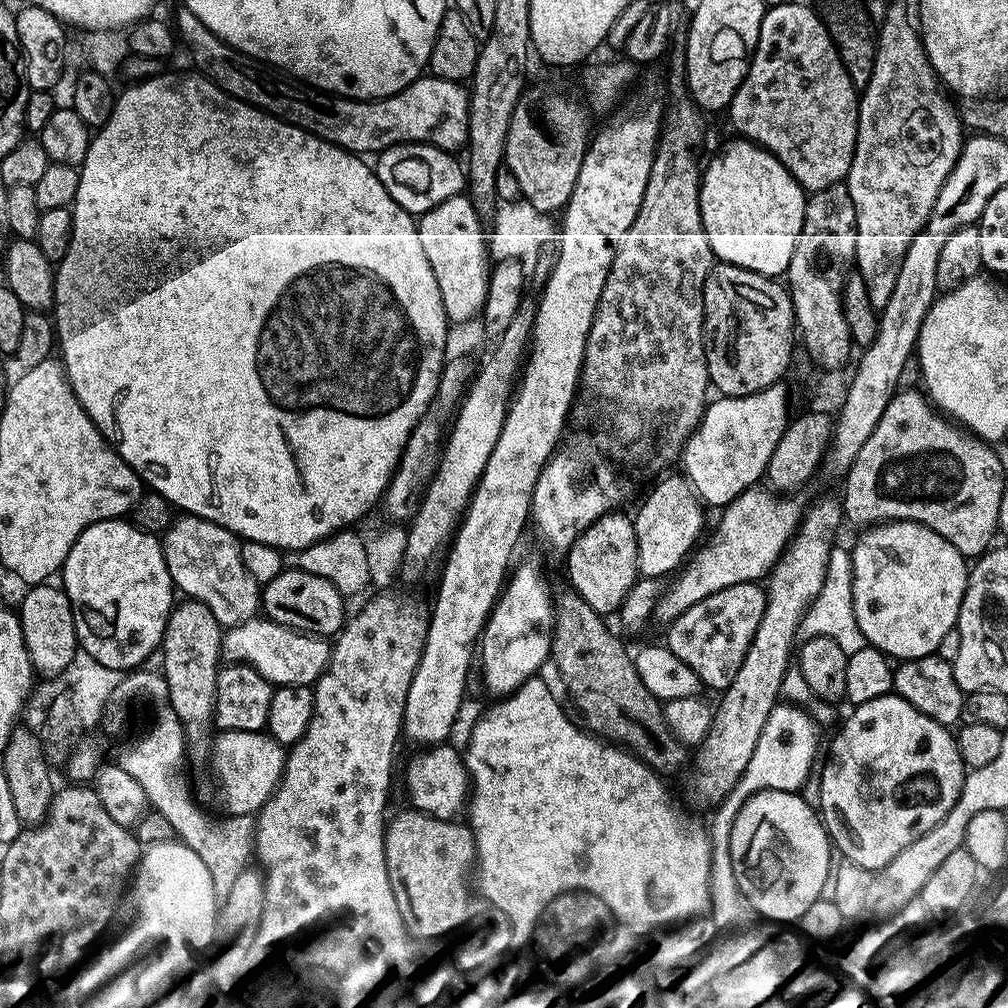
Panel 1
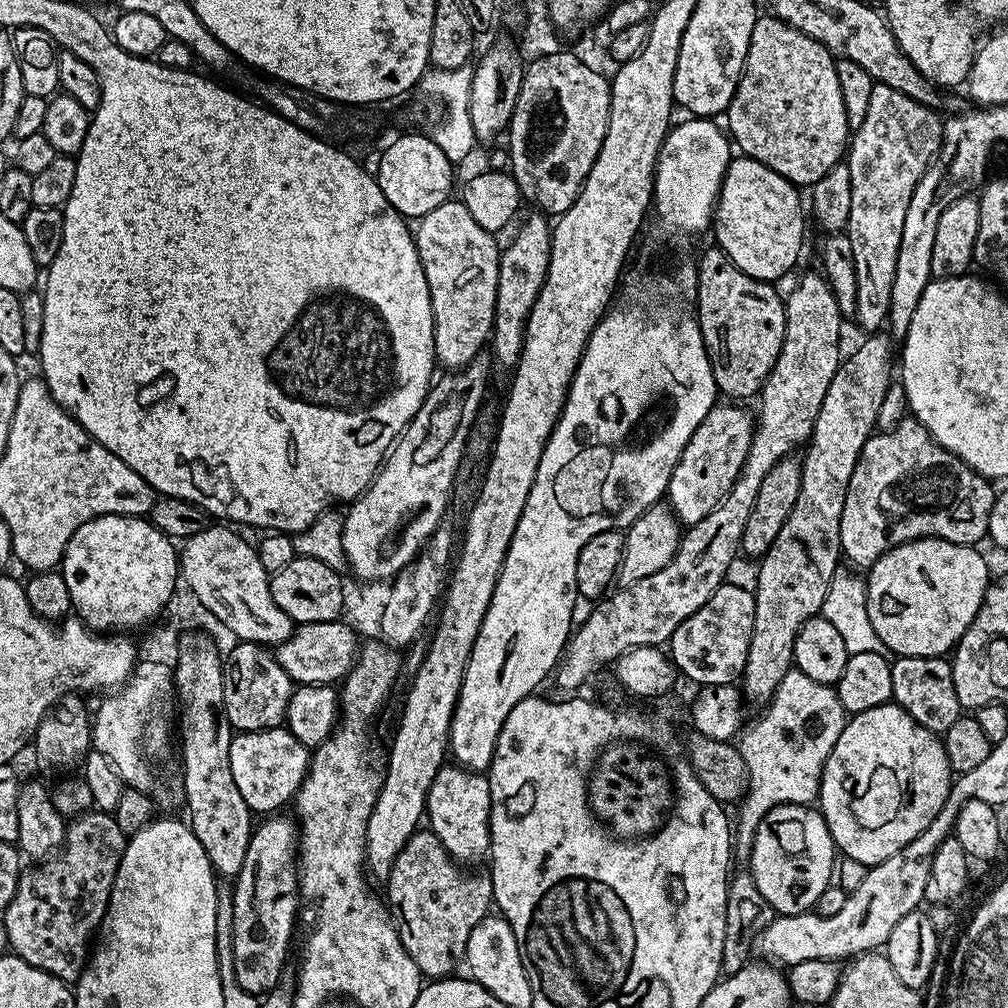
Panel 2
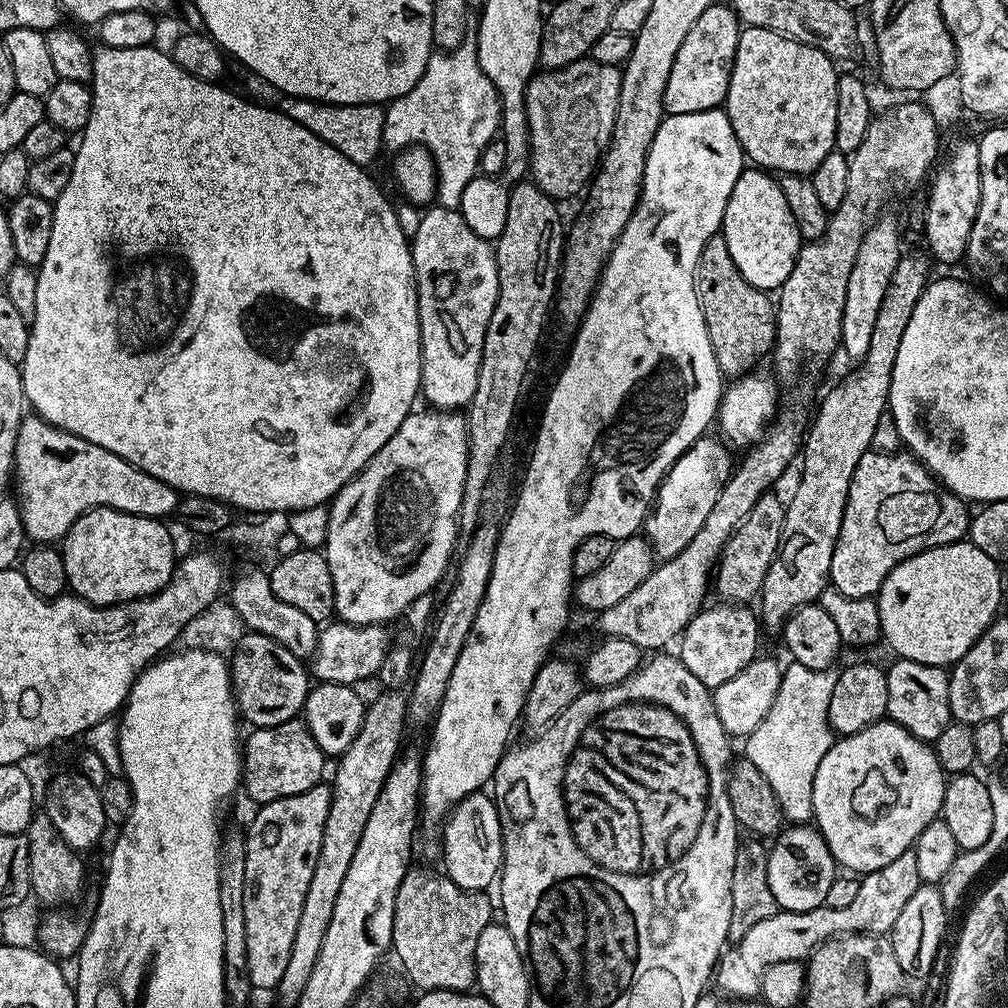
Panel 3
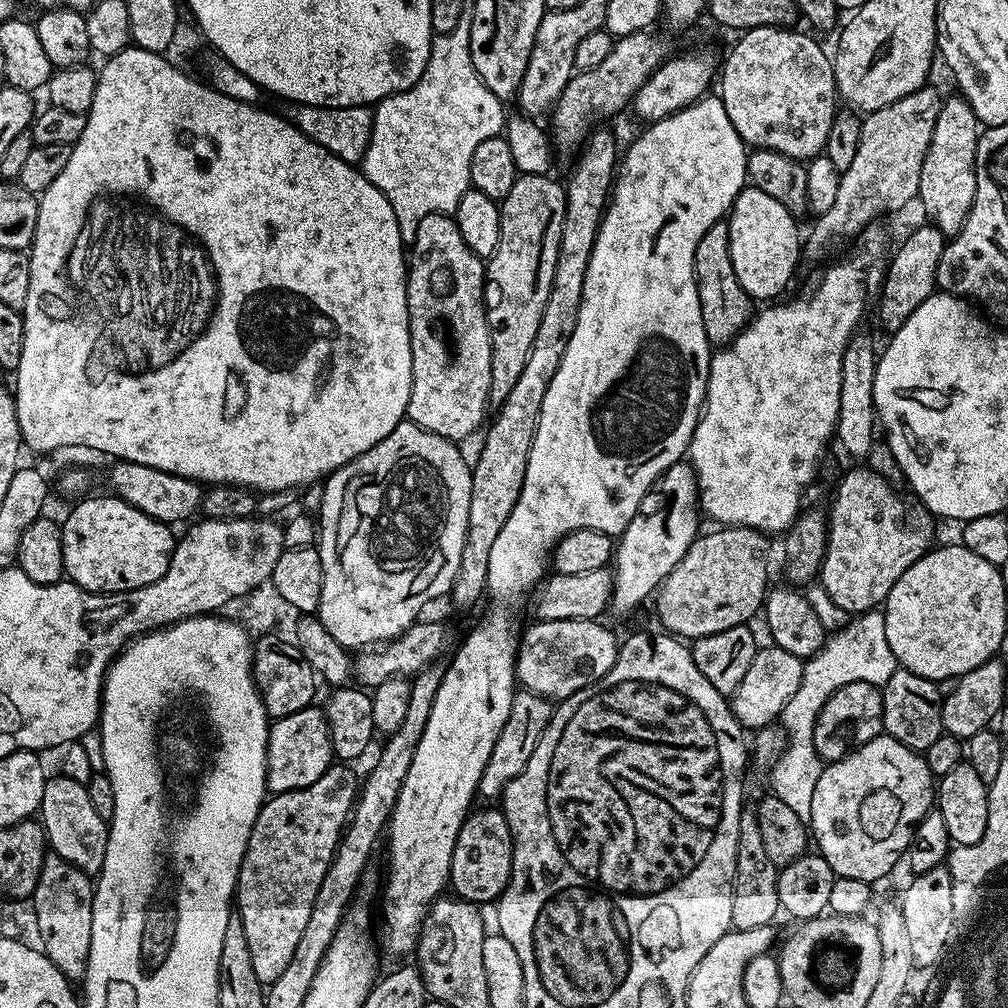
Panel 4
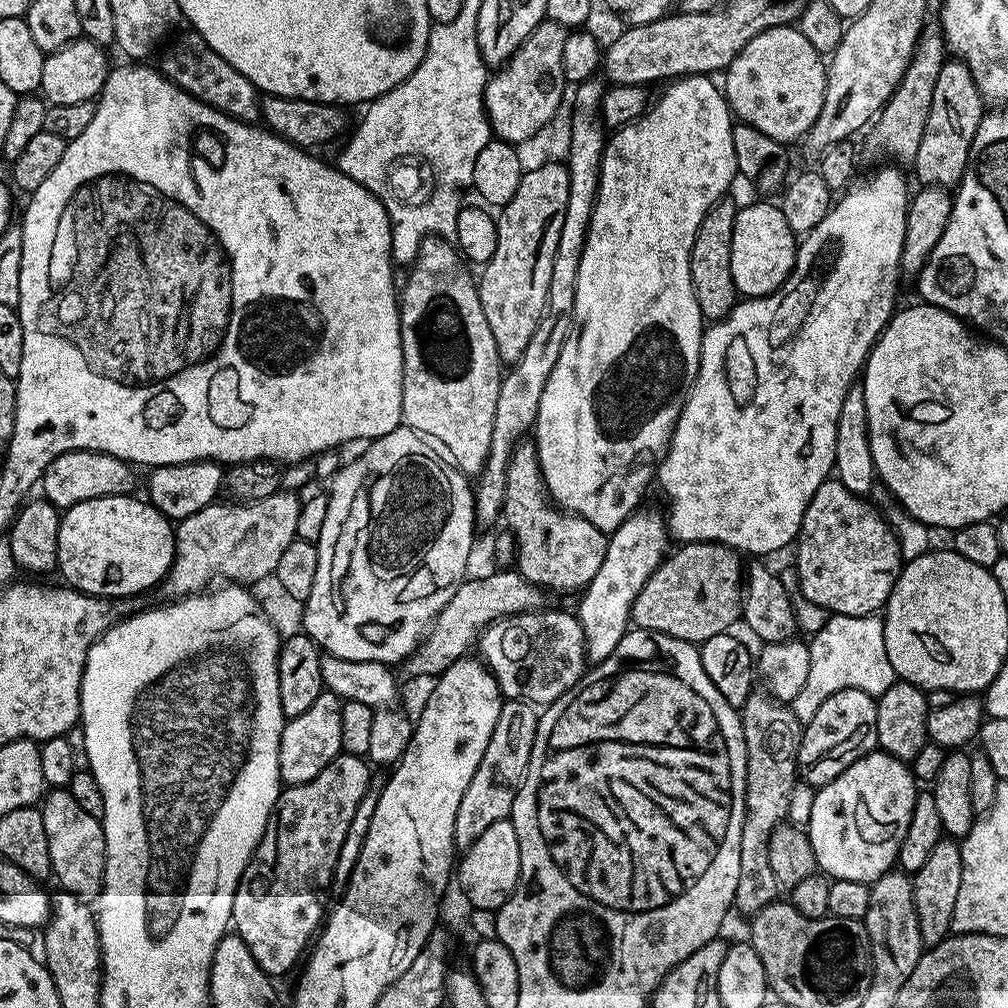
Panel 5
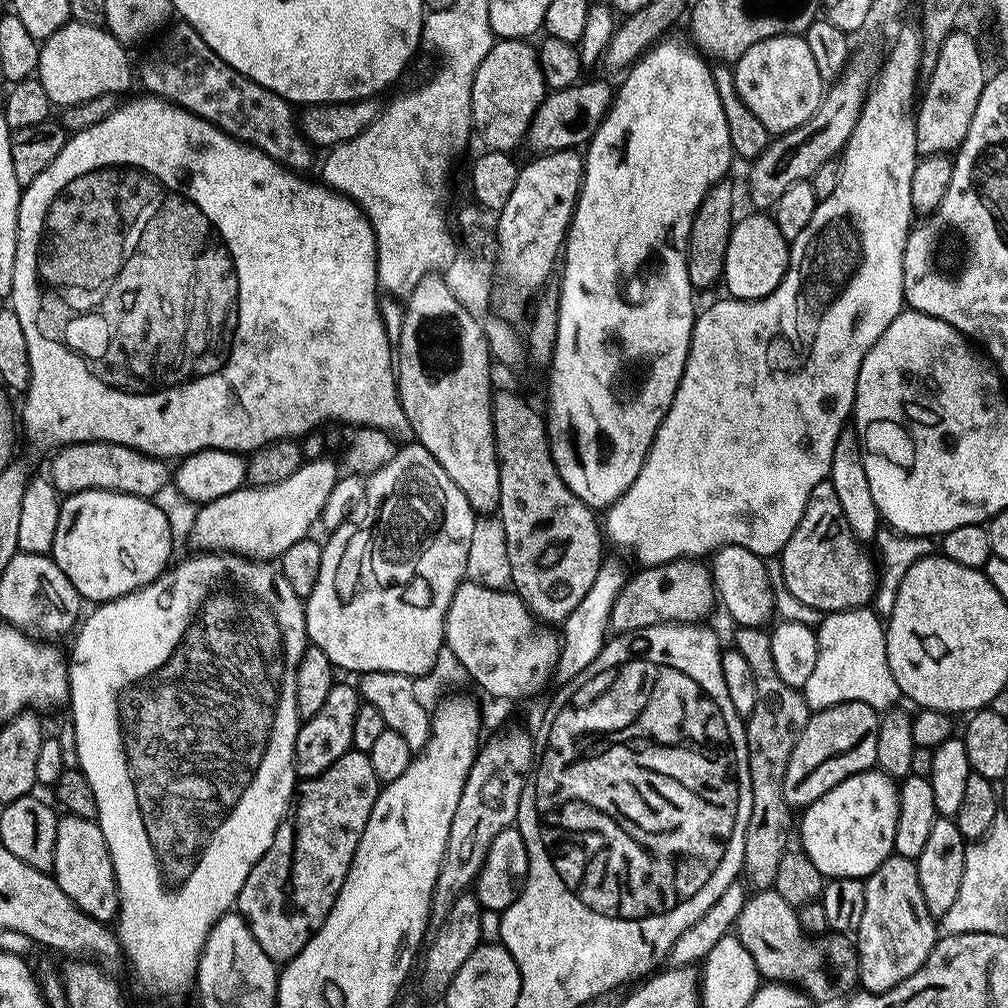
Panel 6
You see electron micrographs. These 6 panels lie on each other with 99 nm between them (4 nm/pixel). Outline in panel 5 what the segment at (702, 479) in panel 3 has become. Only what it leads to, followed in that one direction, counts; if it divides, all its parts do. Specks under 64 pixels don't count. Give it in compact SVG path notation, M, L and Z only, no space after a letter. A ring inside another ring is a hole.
M644 511L633 512L624 519L622 526L610 533L602 567L579 597L578 619L584 631L584 650L593 665L610 658L618 642L622 642L624 635L629 632L632 607L634 598L638 598L638 590L646 586L646 578L650 578L650 574L658 570L658 566L670 552L670 533L665 513Z

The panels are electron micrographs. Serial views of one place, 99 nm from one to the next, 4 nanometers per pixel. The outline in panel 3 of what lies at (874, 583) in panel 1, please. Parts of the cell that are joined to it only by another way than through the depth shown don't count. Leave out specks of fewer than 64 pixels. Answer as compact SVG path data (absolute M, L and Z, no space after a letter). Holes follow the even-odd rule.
M967 539L957 544L939 544L937 548L927 548L924 552L906 558L884 578L876 605L880 611L880 630L883 639L888 639L895 655L902 660L913 660L930 666L947 669L963 658L966 650L978 642L978 638L997 619L1000 608L1000 568L1001 565L982 554L978 546Z

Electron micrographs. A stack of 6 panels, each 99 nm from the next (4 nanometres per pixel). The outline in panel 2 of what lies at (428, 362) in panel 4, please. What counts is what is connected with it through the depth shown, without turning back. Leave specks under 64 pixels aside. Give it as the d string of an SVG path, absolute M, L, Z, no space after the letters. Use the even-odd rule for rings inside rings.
M449 198L444 203L437 203L428 214L418 220L414 228L414 239L422 270L426 274L426 286L430 290L436 359L443 367L445 364L445 369L459 370L489 343L492 335L501 253L498 244L496 248L497 237L474 220L464 203L459 199Z

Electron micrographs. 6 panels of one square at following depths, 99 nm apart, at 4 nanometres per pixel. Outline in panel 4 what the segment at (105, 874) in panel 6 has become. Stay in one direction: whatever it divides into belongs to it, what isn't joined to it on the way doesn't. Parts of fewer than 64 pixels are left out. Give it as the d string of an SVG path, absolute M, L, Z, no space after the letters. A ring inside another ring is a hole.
M56 774L53 780L52 777L45 779L38 819L44 826L47 847L55 855L66 858L66 862L78 866L78 870L99 873L106 858L109 821L94 810L86 784L74 782L74 778L66 778L63 774Z

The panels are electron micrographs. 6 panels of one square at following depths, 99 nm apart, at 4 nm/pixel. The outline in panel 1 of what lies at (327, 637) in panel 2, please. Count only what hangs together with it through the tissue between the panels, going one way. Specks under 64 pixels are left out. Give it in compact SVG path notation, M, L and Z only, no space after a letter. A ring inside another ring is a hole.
M267 618L247 620L227 629L221 638L221 657L234 664L249 664L274 686L312 686L332 657L332 644L323 636L287 628Z

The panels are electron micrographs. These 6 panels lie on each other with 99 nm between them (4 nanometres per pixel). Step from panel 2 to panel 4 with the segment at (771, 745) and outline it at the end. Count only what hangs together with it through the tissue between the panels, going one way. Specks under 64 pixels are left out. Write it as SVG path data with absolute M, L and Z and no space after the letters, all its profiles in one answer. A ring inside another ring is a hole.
M880 610L853 615L844 627L835 629L825 639L824 645L814 655L804 660L798 690L794 690L790 702L786 702L784 711L778 717L786 737L784 751L770 769L771 791L782 798L782 802L786 802L786 806L790 806L798 818L805 822L811 821L810 806L814 802L814 786L818 786L818 778L824 769L814 746L814 726L822 706L838 689L850 682L870 682L882 686L895 674L897 667L890 642L886 642L886 622Z

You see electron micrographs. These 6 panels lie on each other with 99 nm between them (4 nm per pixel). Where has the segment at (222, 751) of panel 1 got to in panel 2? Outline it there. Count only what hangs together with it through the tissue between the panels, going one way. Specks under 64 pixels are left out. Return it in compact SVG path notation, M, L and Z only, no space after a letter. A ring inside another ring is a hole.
M287 727L267 728L261 732L241 732L230 742L230 770L239 793L253 813L272 814L291 801L308 772L310 750L290 734Z

